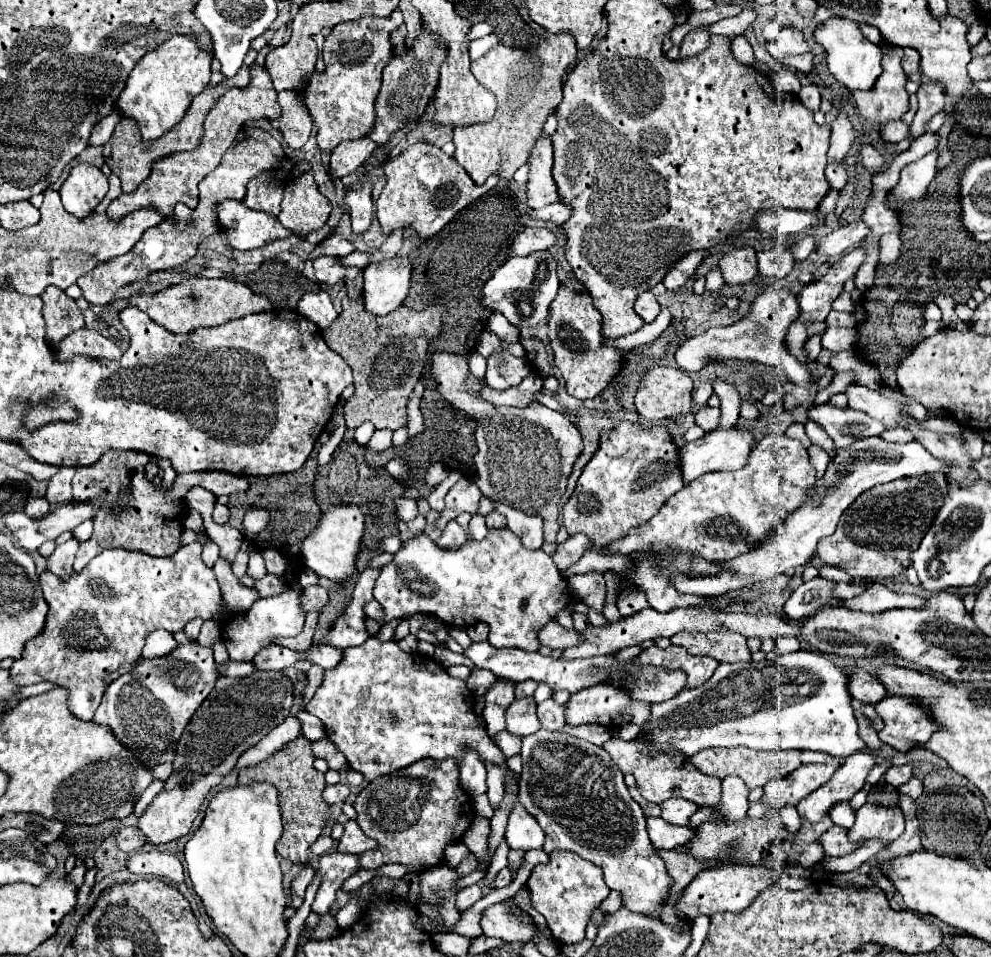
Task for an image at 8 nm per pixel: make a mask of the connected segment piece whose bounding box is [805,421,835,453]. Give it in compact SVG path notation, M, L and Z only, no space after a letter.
M807 421L805 423L805 429L807 429L807 435L809 435L809 439L815 443L815 445L819 445L819 447L823 447L827 453L829 451L833 451L833 439L825 433L825 429L819 425L819 423L811 423L811 421Z

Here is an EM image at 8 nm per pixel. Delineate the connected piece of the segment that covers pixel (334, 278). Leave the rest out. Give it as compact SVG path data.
M317 257L313 263L315 263L317 281L325 283L325 285L335 285L339 281L355 279L357 273L361 271L357 267L341 267L341 265L337 265L335 257Z

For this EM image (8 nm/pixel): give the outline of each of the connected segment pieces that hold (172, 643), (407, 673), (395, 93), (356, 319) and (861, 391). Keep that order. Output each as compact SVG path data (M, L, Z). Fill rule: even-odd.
M153 631L145 639L143 655L145 657L163 657L163 655L171 653L175 647L177 647L177 641L173 639L173 635L169 631Z
M369 637L363 645L347 647L337 667L325 669L323 681L317 693L305 705L305 711L323 721L327 739L331 739L333 745L347 757L349 767L361 771L367 781L373 781L425 757L433 757L439 761L453 757L459 763L463 743L479 751L481 761L503 763L505 755L489 739L487 731L477 725L473 703L475 695L471 693L467 683L451 677L441 663L417 653L407 653L399 649L395 641L379 643L375 637Z
M421 21L417 27L413 47L405 47L403 55L393 55L383 71L383 87L381 87L381 91L377 95L377 103L375 103L377 119L375 119L373 131L369 133L369 137L377 145L383 145L391 133L395 133L405 123L415 121L417 117L423 115L423 111L437 87L439 69L441 69L445 57L447 57L445 41L439 39L439 35L431 35L431 31L427 31L425 23Z
M363 295L351 299L343 297L343 311L341 315L323 331L325 343L339 353L353 369L353 383L355 383L355 393L351 399L345 403L345 421L347 427L359 427L363 421L371 421L377 429L399 429L401 425L407 423L407 411L405 405L409 401L409 393L413 391L425 359L427 359L427 349L429 343L443 331L443 307L441 305L429 305L423 311L415 311L411 307L401 305L393 313L385 317L377 315L367 315L367 309L363 309Z
M849 383L845 389L845 395L849 399L851 409L869 413L873 419L883 421L887 429L893 429L897 425L905 427L905 421L897 421L897 419L899 419L899 415L909 415L909 413L897 401L885 399L877 391L869 389L865 385L857 385L857 383Z

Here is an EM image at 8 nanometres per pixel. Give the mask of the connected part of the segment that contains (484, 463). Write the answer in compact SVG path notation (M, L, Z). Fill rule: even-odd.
M435 353L431 373L437 381L437 391L451 405L477 421L475 439L479 443L479 455L475 455L475 485L485 497L511 505L527 515L541 517L545 543L555 543L559 531L559 503L573 463L583 451L581 433L565 413L549 409L539 401L527 407L495 407L481 397L481 389L487 387L485 379L479 379L479 391L471 393L467 383L468 356L468 353Z

